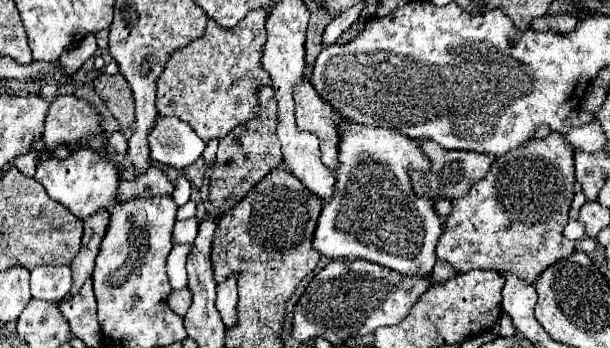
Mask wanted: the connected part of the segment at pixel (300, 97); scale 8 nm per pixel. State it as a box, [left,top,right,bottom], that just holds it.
[293,76,339,170]

